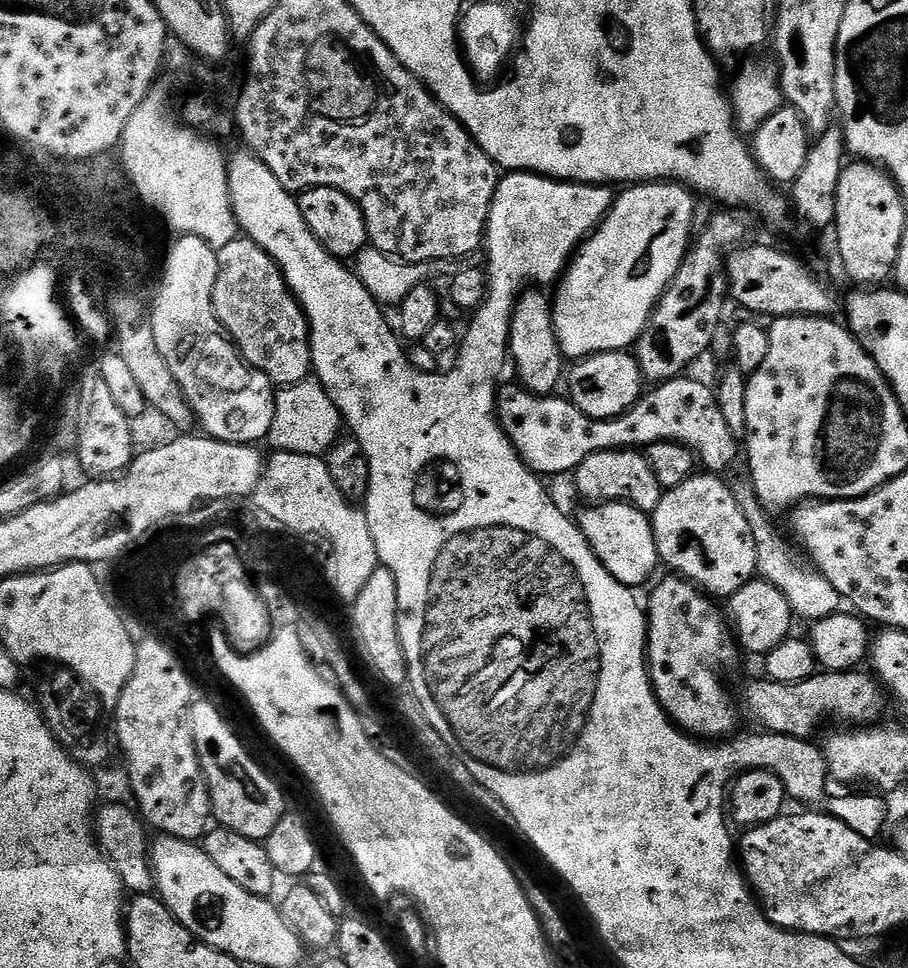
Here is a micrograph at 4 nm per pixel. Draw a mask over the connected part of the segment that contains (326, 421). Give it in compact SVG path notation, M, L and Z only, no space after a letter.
M309 378L281 387L276 392L274 422L268 431L267 443L278 452L310 454L323 457L342 436L342 417L338 406L315 379Z

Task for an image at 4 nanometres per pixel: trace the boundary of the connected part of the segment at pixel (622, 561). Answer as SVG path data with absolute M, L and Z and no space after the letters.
M597 504L585 509L585 512L578 516L580 533L588 539L588 545L592 547L602 566L606 566L606 570L610 570L610 574L626 587L633 590L639 589L639 584L646 583L655 574L656 564L661 563L649 513L640 512L629 504Z

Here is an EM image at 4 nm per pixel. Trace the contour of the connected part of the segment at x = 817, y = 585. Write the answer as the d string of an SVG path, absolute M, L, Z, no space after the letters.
M746 478L743 479L736 484L733 483L731 489L738 508L745 515L746 522L749 523L750 532L754 536L755 549L758 550L757 575L782 590L782 594L786 595L787 601L792 606L792 613L797 619L802 618L805 622L811 622L832 616L842 606L837 590L819 571L811 567L808 567L808 569L796 560L787 542L770 520L772 519L771 515L758 498L752 482Z

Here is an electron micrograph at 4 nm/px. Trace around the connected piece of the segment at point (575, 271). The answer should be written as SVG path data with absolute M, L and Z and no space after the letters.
M675 182L634 184L612 201L608 217L580 246L554 292L552 317L560 348L569 361L583 360L599 352L631 349L652 321L656 303L664 297L674 274L682 266L694 240L692 223L696 220L696 200L689 189Z

